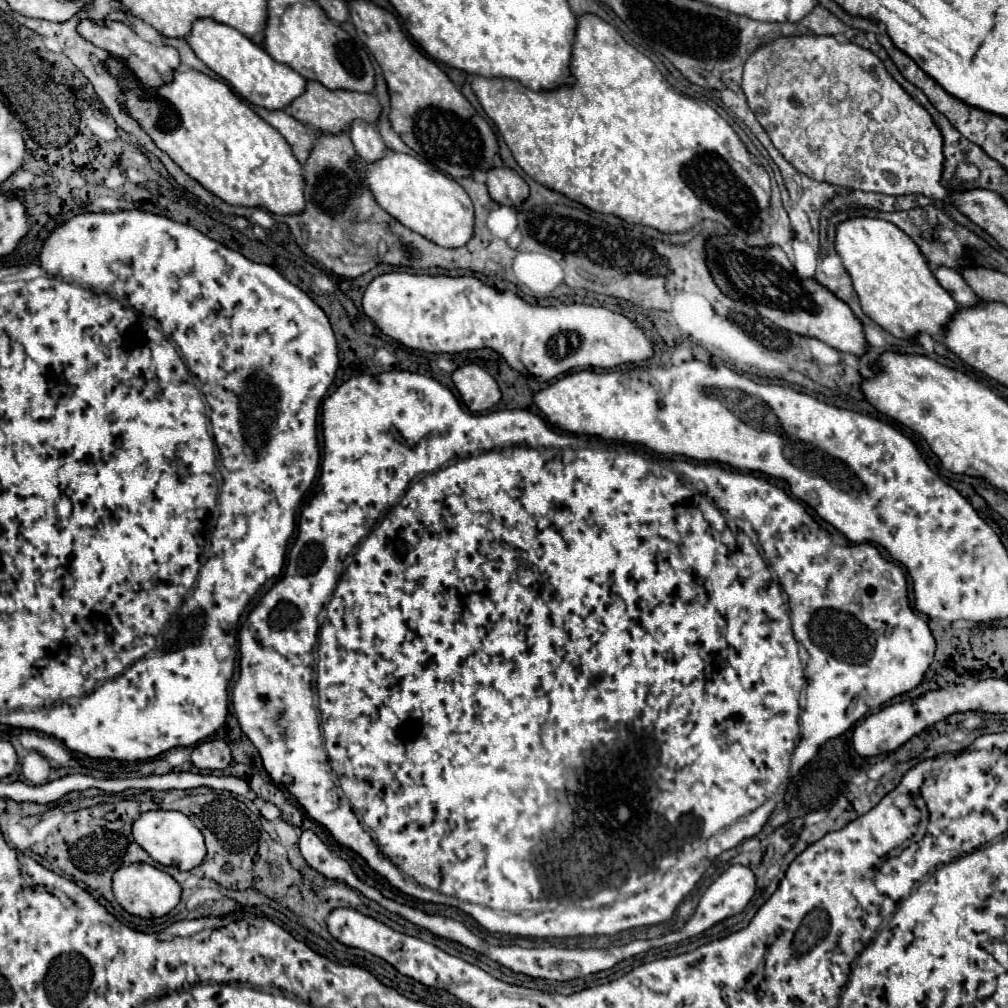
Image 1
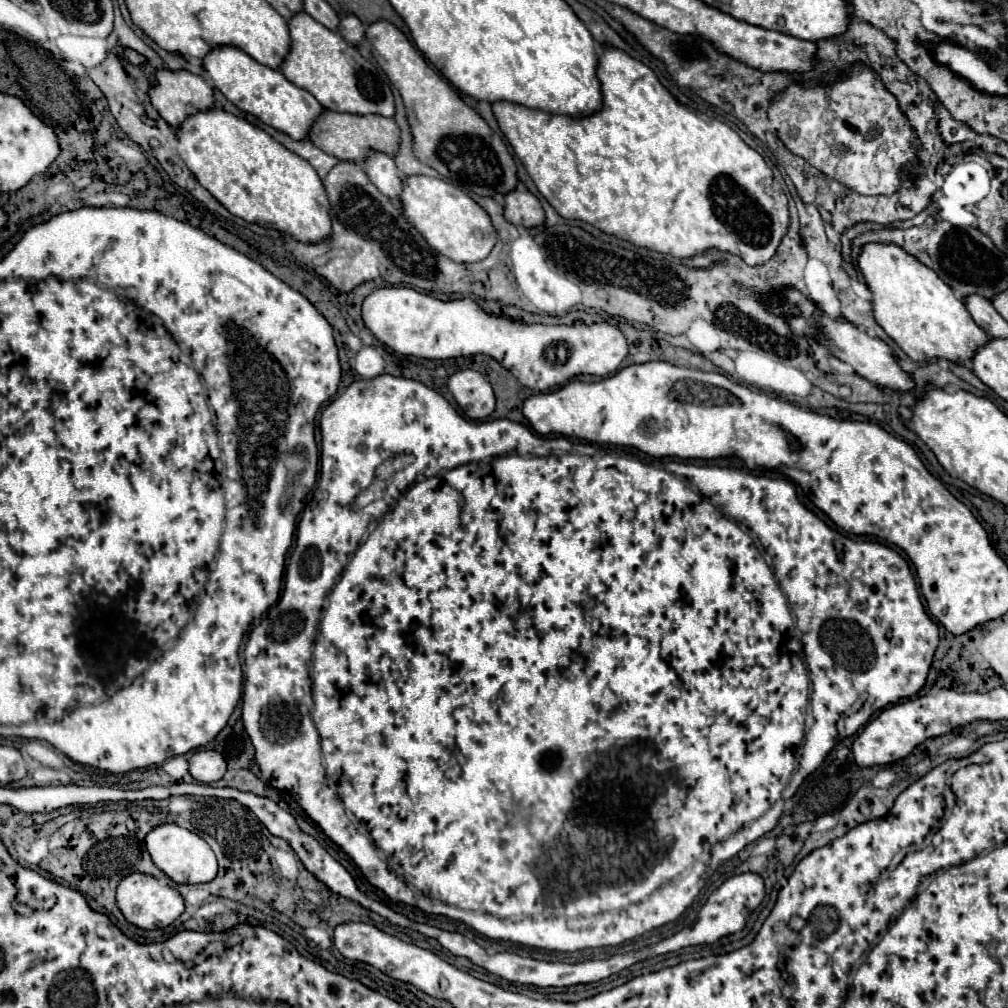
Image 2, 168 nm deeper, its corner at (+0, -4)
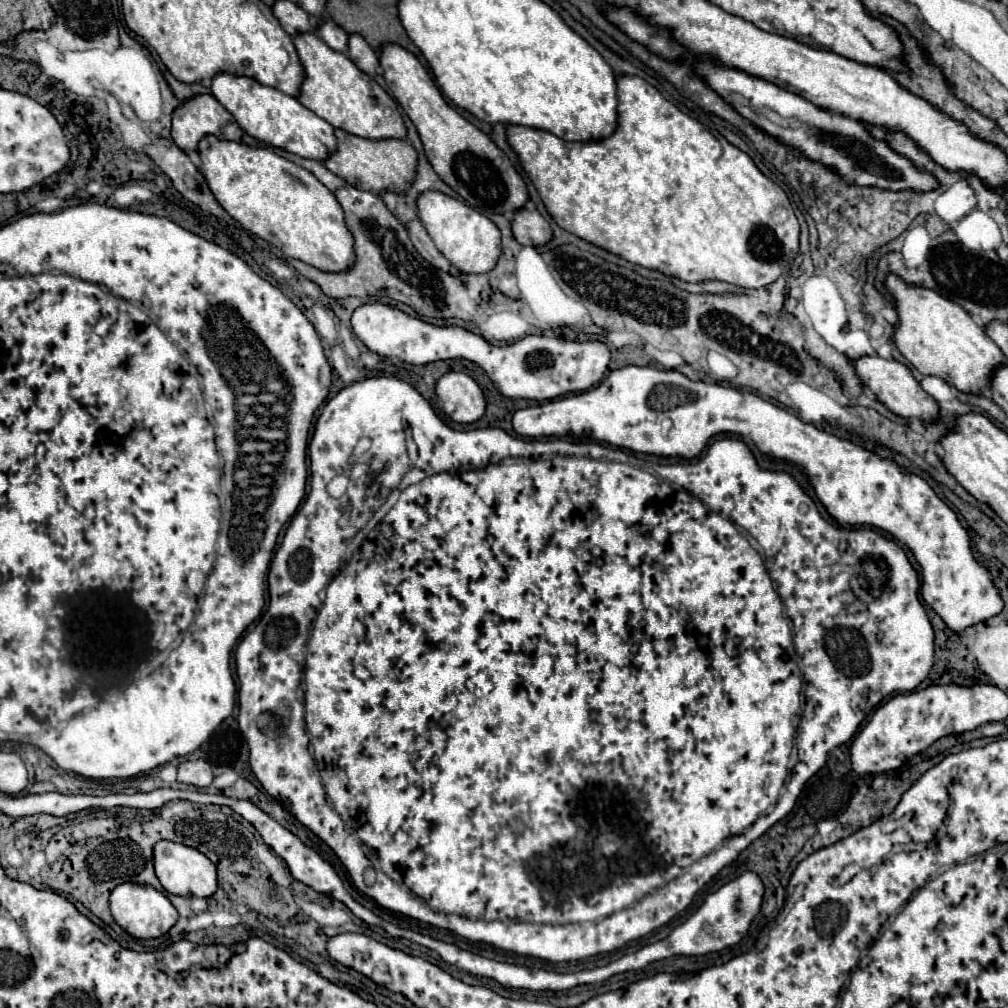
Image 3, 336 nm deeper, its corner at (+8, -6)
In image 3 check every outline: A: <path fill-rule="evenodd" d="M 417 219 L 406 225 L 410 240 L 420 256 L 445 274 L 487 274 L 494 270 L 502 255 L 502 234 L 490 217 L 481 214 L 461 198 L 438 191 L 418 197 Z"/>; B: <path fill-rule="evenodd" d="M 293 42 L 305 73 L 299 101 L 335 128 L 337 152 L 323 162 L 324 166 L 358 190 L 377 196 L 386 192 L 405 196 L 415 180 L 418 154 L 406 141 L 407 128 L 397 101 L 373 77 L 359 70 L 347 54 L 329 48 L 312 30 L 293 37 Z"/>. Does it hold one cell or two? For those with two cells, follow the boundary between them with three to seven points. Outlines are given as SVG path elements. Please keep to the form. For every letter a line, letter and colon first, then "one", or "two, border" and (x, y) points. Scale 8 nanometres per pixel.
A: two, border (417, 219), (433, 241), (435, 247), (459, 272)
B: two, border (335, 129), (343, 129), (368, 139), (395, 138), (405, 141)

